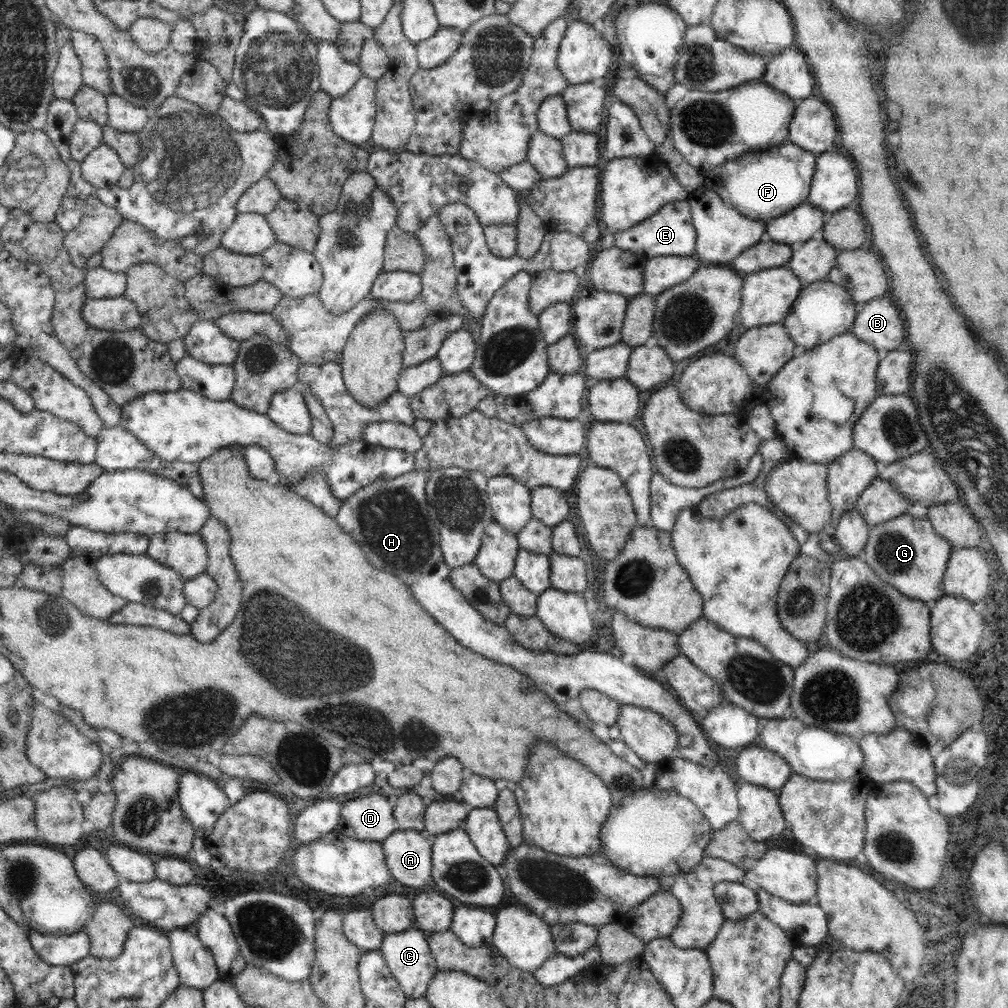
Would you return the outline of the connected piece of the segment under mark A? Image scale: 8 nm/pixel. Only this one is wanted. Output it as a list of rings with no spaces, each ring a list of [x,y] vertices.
[[[399,829],[381,843],[391,876],[400,884],[427,886],[432,870],[430,841],[420,831]]]

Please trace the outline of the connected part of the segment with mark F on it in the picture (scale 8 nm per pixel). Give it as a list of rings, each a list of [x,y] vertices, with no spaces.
[[[787,142],[778,146],[776,156],[764,156],[758,164],[766,168],[766,172],[756,172],[756,164],[748,162],[740,172],[734,172],[726,178],[726,204],[752,220],[770,220],[786,214],[799,204],[806,202],[810,194],[812,178],[815,170],[816,154],[808,152],[795,144]]]

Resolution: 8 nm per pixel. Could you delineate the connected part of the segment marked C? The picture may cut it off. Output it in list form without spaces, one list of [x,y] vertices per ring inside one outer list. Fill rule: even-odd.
[[[413,927],[402,932],[385,933],[379,951],[384,955],[386,965],[392,971],[400,988],[406,993],[407,998],[415,999],[424,997],[424,992],[436,974],[437,966],[432,959],[432,951],[427,941],[428,934],[419,928]]]

